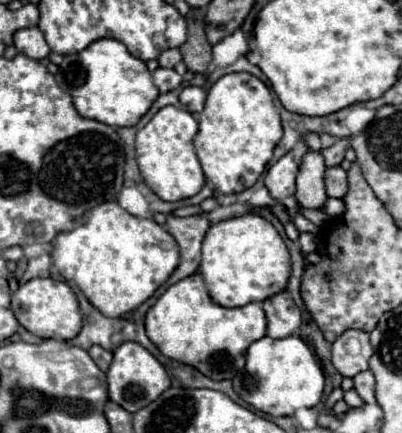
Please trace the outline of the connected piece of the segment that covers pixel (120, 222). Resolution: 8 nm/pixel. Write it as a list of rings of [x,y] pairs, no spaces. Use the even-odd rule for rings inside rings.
[[[111,200],[83,212],[73,230],[59,232],[51,258],[59,274],[65,280],[75,280],[101,314],[117,318],[139,308],[171,276],[179,264],[179,246],[155,220],[131,216]]]

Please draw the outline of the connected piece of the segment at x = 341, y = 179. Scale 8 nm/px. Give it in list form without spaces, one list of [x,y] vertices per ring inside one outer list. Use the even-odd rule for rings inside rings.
[[[331,166],[325,172],[325,192],[331,198],[343,198],[347,192],[347,172],[341,166]]]

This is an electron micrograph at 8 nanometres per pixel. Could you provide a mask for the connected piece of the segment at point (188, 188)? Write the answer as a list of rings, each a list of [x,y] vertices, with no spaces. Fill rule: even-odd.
[[[177,106],[161,108],[151,118],[151,122],[137,132],[135,148],[137,148],[137,164],[139,164],[141,176],[145,184],[161,200],[169,200],[169,202],[185,200],[195,196],[203,188],[205,176],[193,148],[195,134],[197,134],[195,118],[191,116],[191,112],[181,110]]]

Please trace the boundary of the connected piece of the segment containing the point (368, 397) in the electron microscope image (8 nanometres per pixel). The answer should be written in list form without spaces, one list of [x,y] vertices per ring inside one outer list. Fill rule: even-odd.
[[[369,370],[359,372],[359,374],[353,378],[353,382],[355,382],[357,394],[359,394],[367,404],[375,404],[375,378],[373,378],[373,374],[371,374]]]

